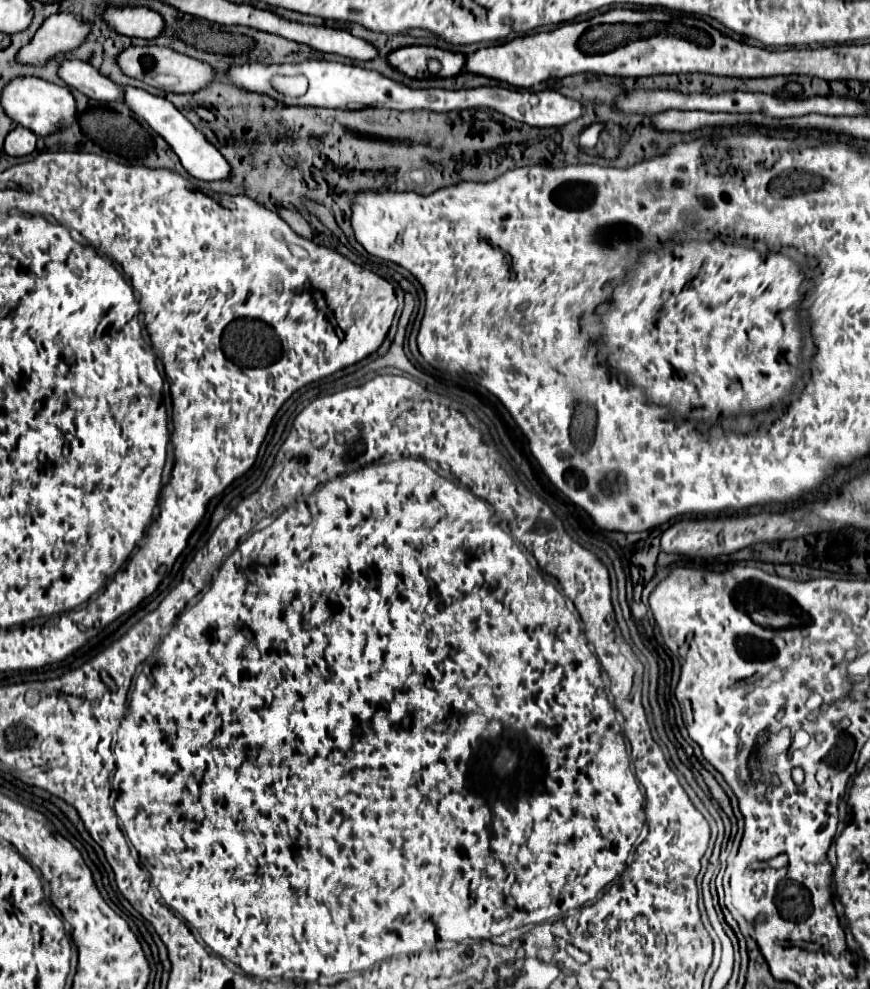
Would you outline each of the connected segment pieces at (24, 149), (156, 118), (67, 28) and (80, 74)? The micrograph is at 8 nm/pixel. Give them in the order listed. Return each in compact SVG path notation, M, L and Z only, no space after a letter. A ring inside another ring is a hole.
M17 125L7 137L5 137L5 153L11 155L11 157L23 157L23 155L29 155L33 153L35 149L35 141L37 141L37 135L29 129L23 129L21 125Z
M125 87L125 103L131 107L133 113L137 113L141 119L145 119L151 125L151 129L155 133L159 133L171 145L171 149L177 153L177 157L181 159L181 165L187 169L187 173L191 177L197 177L203 181L223 181L223 179L231 177L231 165L227 163L227 159L165 97L151 95L143 89Z
M55 13L55 15L47 17L45 23L37 29L35 37L31 39L31 43L25 45L17 53L17 63L23 63L23 65L45 65L55 55L69 53L69 51L77 49L87 39L89 31L91 31L91 23L85 21L85 19L79 19L75 13Z
M63 61L59 67L59 77L69 85L85 93L87 97L103 103L113 103L113 101L123 101L121 95L121 85L113 83L111 79L103 77L95 67L83 61Z

